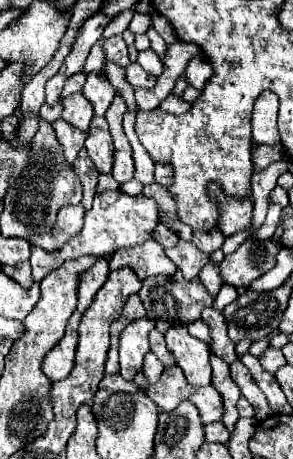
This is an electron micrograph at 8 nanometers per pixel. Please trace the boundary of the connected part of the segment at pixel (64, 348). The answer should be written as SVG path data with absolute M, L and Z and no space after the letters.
M74 312L70 316L64 338L44 358L44 374L54 382L64 380L64 376L70 376L74 368L74 354L76 354L76 340L78 340L76 332L78 332L80 318L82 318L80 312Z

